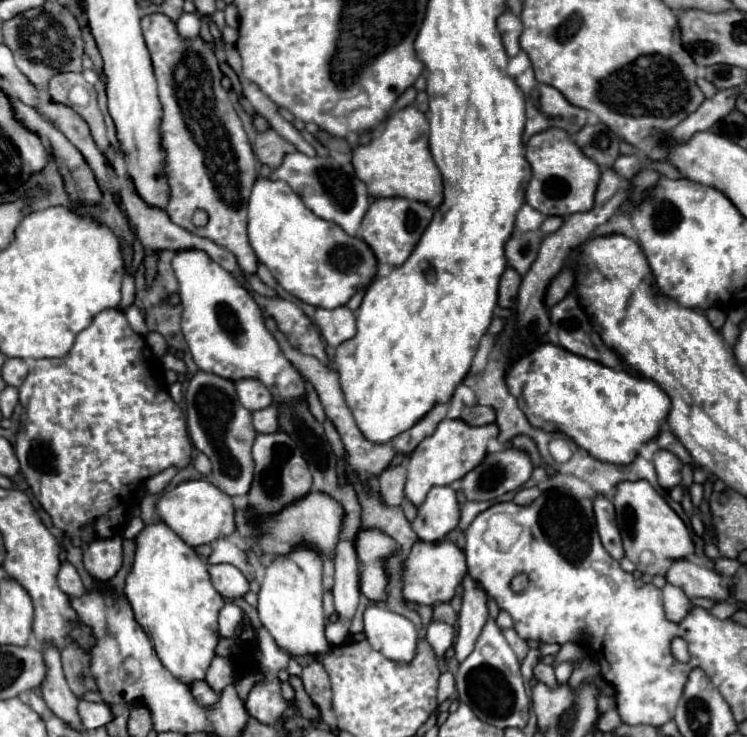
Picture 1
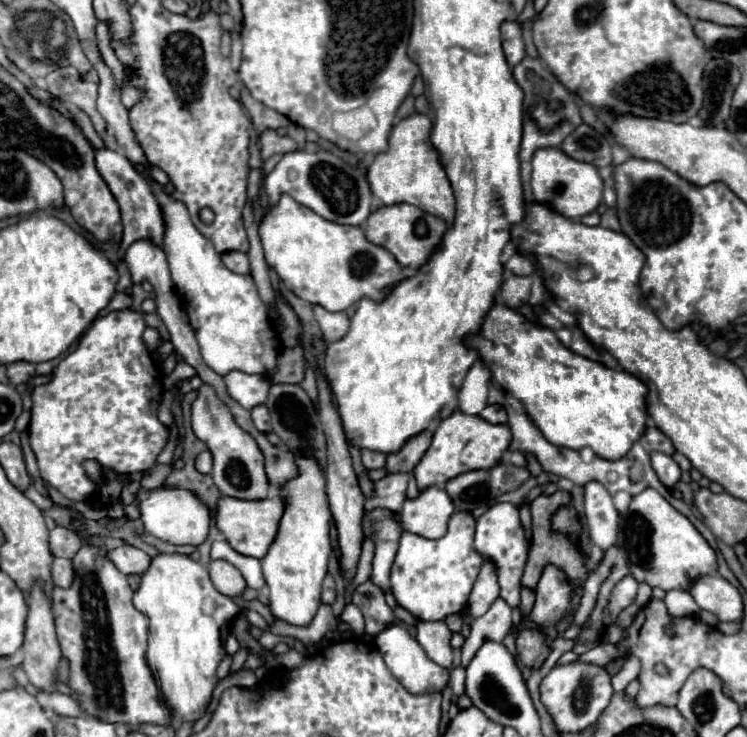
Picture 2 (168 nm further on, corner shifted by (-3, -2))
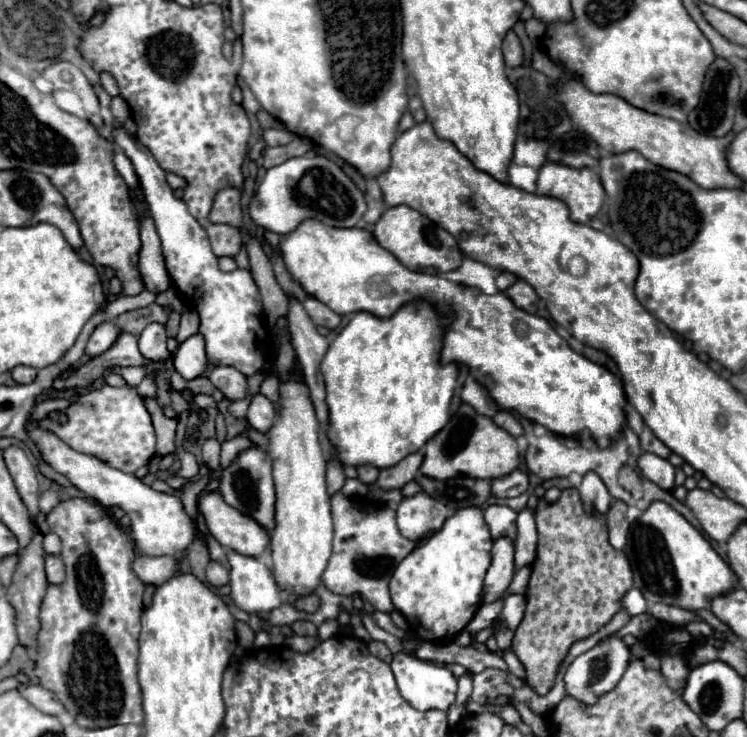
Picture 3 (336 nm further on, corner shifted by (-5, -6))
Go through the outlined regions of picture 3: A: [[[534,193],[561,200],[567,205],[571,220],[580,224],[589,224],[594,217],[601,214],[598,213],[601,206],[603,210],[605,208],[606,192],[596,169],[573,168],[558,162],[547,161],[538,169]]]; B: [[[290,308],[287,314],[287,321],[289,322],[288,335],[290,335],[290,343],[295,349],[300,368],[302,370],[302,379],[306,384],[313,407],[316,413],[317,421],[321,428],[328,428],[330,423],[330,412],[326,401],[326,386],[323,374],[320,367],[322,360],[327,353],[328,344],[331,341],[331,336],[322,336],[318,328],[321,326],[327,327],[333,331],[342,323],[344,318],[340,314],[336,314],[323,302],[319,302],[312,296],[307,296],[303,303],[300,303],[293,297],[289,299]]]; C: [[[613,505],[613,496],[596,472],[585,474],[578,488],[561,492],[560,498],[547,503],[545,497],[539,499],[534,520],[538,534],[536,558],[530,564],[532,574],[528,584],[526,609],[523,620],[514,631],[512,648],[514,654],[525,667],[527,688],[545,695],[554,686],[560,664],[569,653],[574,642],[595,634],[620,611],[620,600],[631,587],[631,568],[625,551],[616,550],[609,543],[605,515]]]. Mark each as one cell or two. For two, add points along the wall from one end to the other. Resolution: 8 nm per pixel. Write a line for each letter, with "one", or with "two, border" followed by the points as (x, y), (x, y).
A: one
B: two, border (302, 303), (306, 314), (318, 327)
C: two, border (578, 488), (583, 508), (589, 513), (604, 515)

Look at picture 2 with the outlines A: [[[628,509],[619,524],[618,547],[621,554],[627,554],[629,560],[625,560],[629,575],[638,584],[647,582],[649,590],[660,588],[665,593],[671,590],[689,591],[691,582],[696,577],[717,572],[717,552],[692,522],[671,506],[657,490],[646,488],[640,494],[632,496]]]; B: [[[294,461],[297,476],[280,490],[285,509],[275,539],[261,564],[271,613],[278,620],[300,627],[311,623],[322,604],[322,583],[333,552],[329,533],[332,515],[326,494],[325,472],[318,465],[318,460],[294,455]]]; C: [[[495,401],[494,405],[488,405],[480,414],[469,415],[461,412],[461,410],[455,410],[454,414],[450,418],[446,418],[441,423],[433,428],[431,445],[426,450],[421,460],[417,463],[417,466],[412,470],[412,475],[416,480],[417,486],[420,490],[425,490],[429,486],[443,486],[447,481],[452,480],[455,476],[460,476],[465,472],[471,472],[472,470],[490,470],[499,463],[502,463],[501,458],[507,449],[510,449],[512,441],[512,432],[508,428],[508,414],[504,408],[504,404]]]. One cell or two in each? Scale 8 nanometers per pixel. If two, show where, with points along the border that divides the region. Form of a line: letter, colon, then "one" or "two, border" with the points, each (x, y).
A: one
B: one
C: two, border (478, 415), (491, 423), (504, 423), (507, 425)

